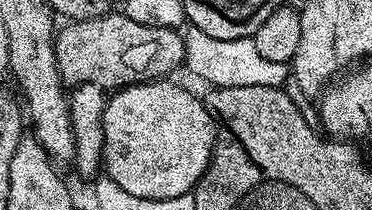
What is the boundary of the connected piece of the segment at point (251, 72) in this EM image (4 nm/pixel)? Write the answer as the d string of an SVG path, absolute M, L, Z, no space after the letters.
M194 26L184 32L185 61L184 66L189 67L193 75L213 83L214 88L242 87L243 85L267 85L268 87L284 88L291 75L291 67L288 62L265 60L259 55L259 50L252 38L244 39L220 39L219 37L207 37Z

